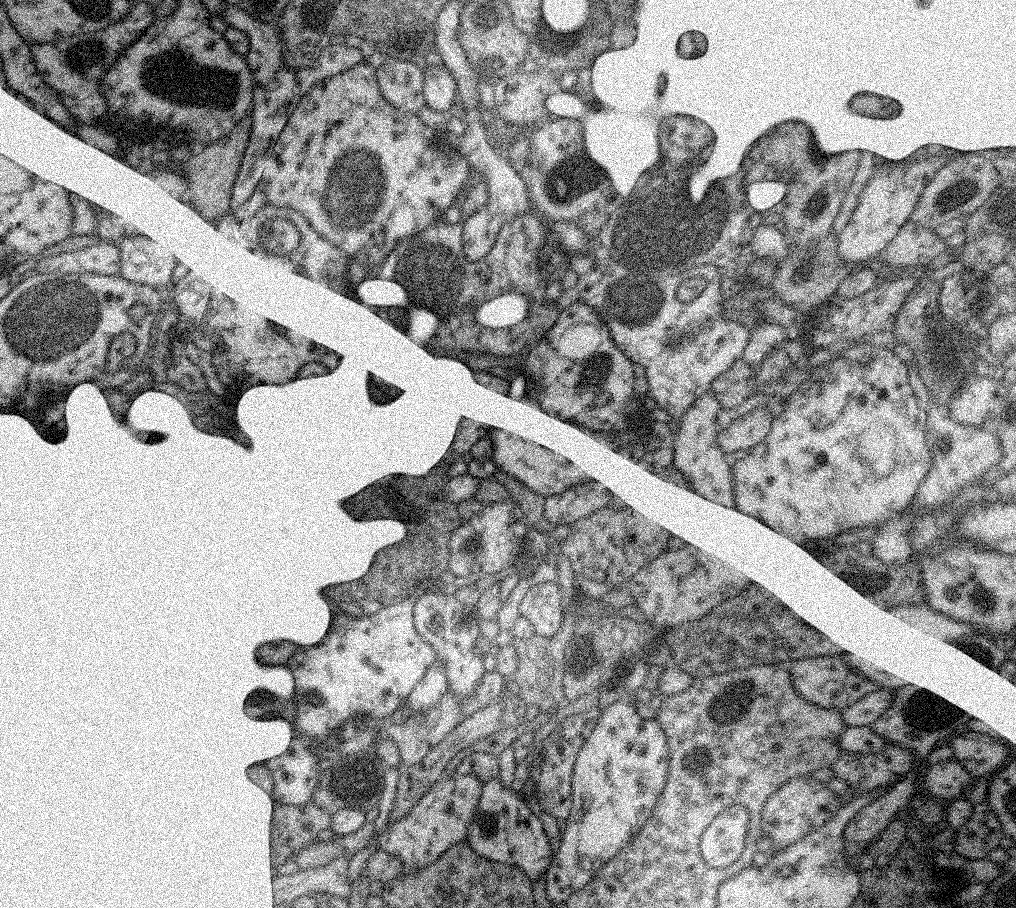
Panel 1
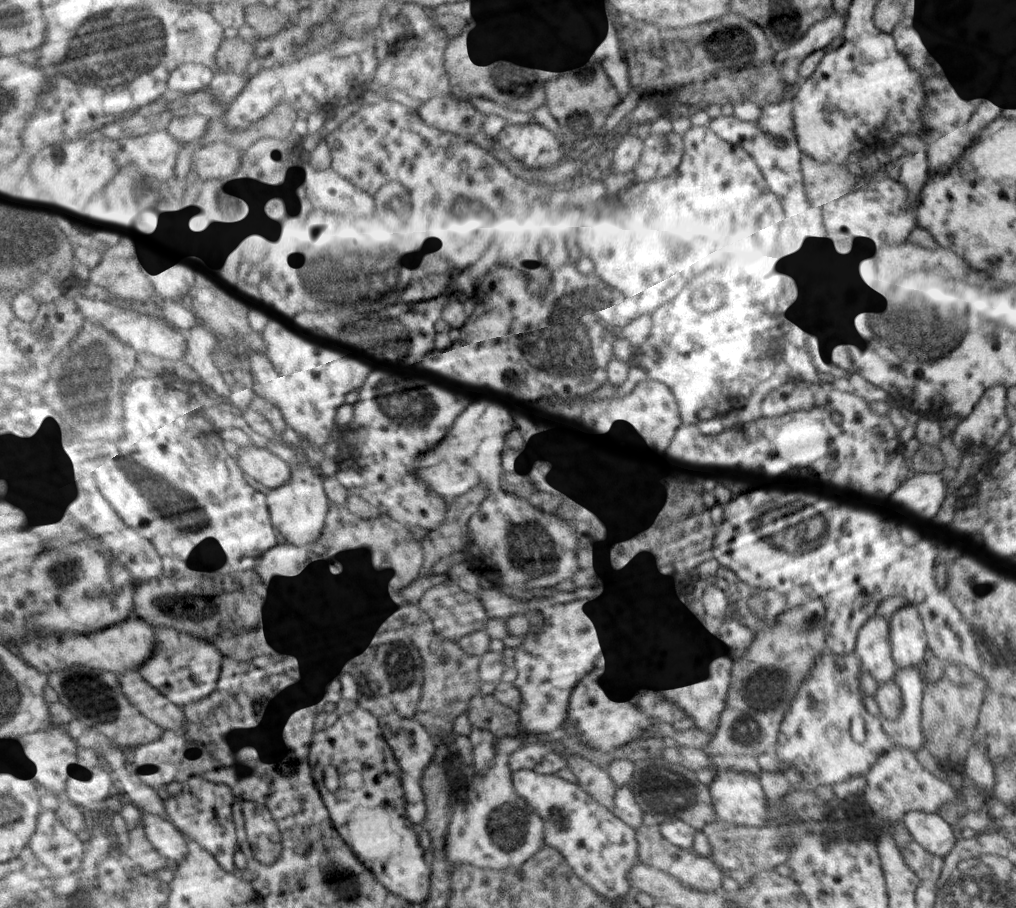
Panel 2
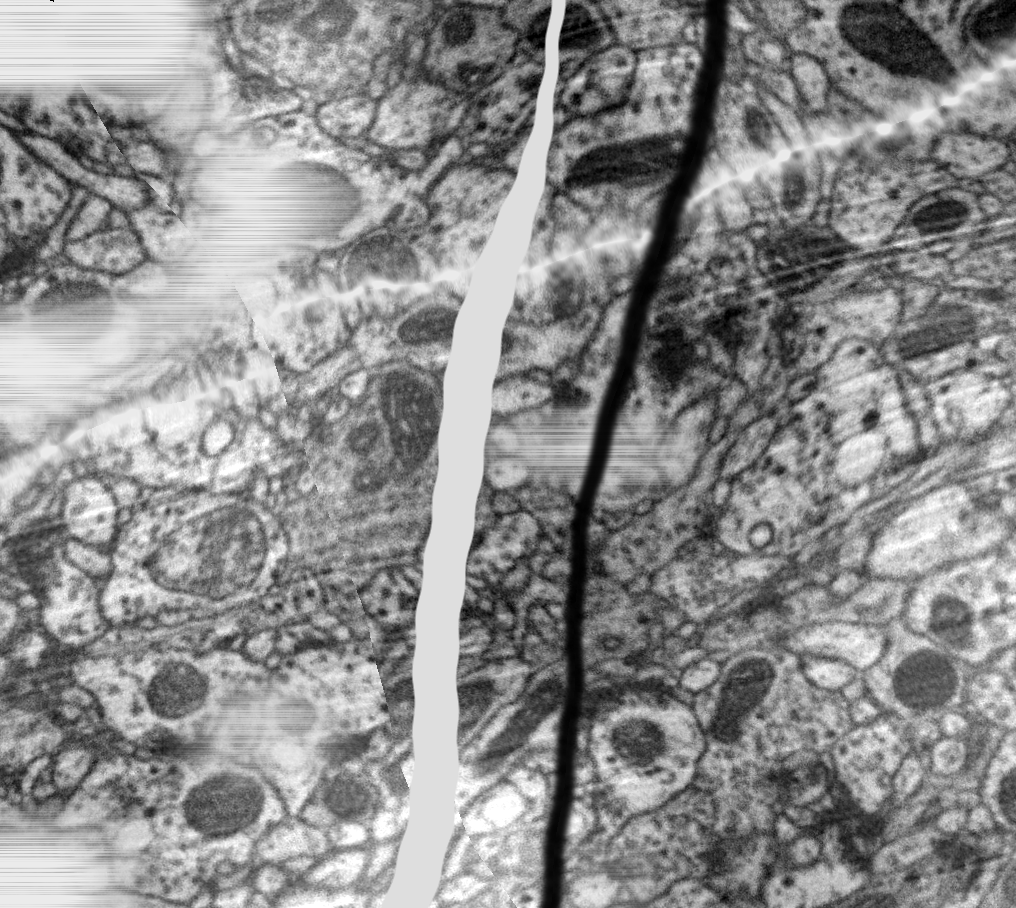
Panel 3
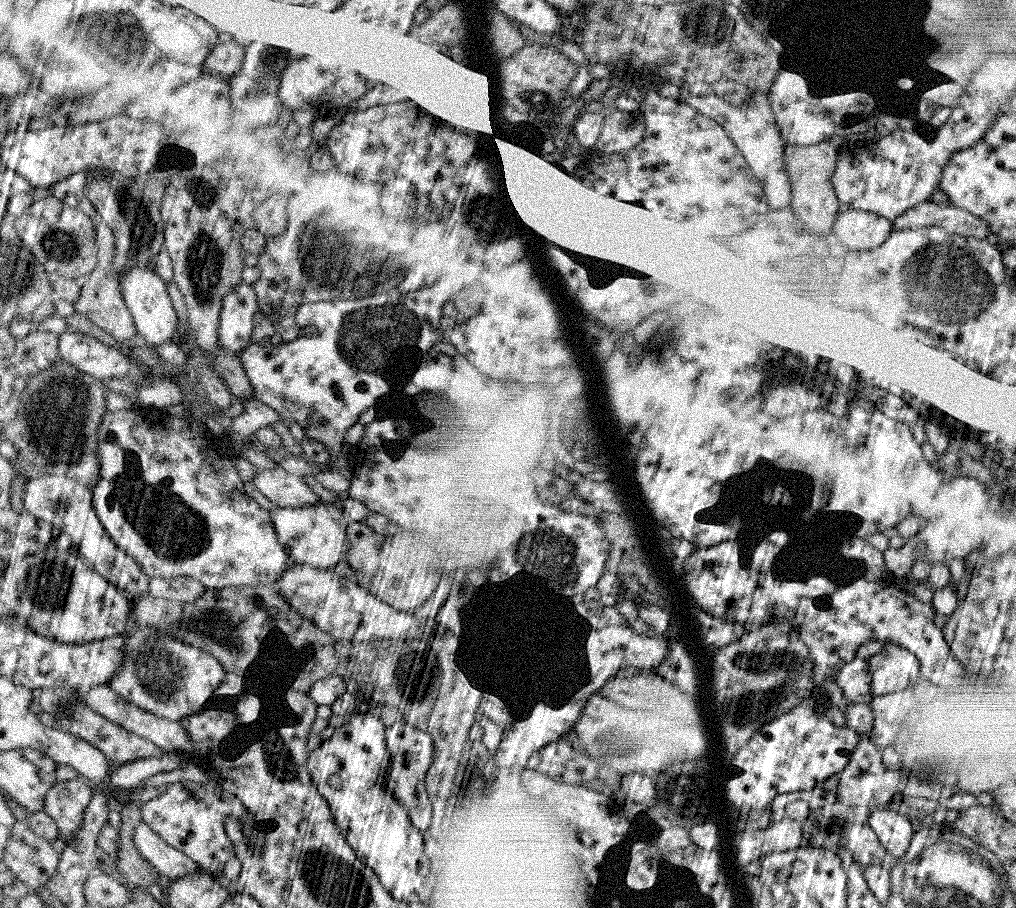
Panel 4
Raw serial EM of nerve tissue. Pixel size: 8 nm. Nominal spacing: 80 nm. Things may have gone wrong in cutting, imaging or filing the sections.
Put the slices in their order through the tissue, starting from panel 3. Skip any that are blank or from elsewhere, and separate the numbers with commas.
3, 1, 2, 4

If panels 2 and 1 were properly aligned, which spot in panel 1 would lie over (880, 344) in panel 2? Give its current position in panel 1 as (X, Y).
(84, 340)

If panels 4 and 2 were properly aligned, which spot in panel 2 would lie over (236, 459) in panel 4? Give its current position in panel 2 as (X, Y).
(229, 439)

